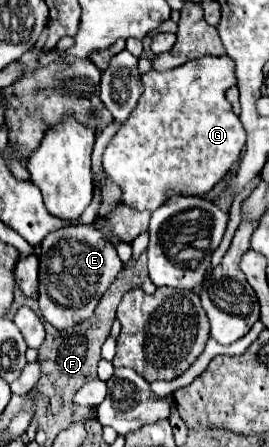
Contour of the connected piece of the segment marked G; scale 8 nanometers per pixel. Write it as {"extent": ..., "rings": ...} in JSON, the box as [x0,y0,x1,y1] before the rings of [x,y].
{"extent":[102,55,246,211],"rings":[[[222,55],[200,57],[164,73],[152,69],[142,75],[144,95],[124,127],[108,143],[102,159],[104,171],[124,191],[124,205],[138,211],[156,211],[166,201],[166,189],[176,189],[184,195],[188,195],[188,191],[190,195],[202,195],[232,169],[246,145],[246,131],[224,97],[226,89],[236,85],[234,67],[234,61],[228,55]]]}

